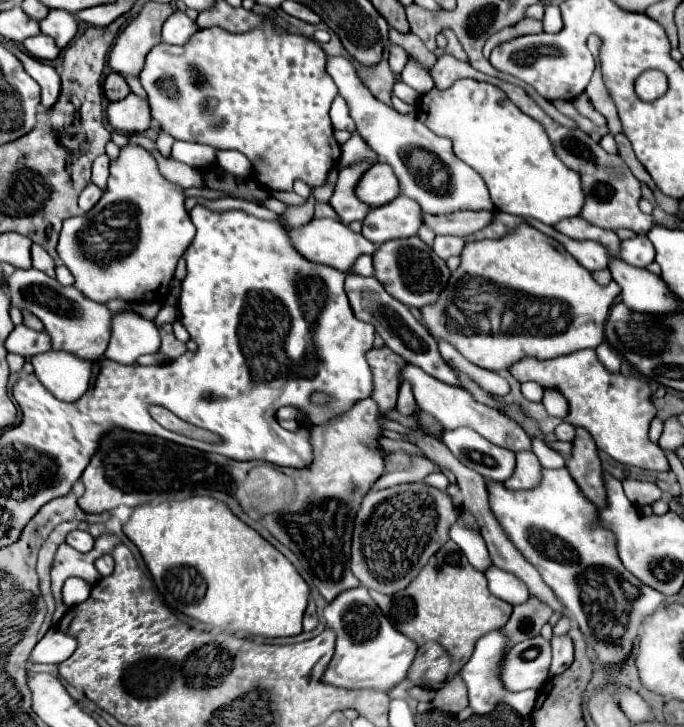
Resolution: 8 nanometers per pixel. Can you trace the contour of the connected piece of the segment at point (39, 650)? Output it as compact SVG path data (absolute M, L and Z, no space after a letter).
M51 627L47 635L35 645L31 659L35 663L61 663L77 649L77 641L71 635L61 633L59 629Z

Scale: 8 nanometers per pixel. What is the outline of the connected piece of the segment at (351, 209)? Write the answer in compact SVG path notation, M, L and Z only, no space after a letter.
M359 163L359 165L345 167L339 171L339 179L335 183L335 191L333 191L333 197L329 199L329 205L335 209L341 223L349 225L351 221L361 221L369 211L369 207L361 203L353 193L359 177L367 169L369 169L367 163Z

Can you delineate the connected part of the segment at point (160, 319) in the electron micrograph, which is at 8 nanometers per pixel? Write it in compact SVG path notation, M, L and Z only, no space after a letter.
M165 303L165 305L161 307L161 311L157 313L157 317L155 317L155 323L157 323L157 325L173 323L173 321L177 321L177 317L179 317L179 315L177 315L177 307Z

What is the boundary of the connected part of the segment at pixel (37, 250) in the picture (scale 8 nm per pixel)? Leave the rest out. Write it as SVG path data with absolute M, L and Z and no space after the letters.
M33 245L31 247L31 259L33 259L33 267L43 271L45 275L49 277L55 277L55 265L53 265L53 259L39 247L39 245Z

